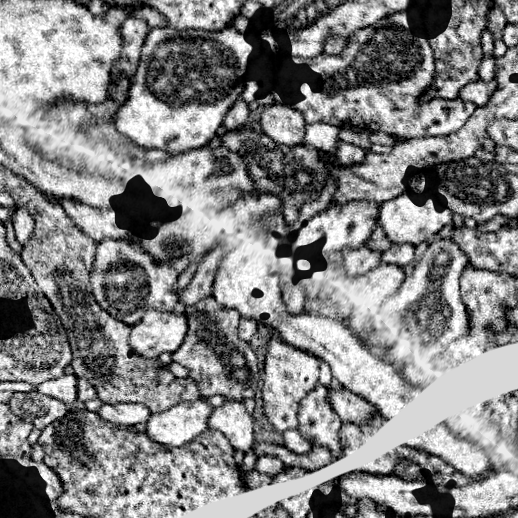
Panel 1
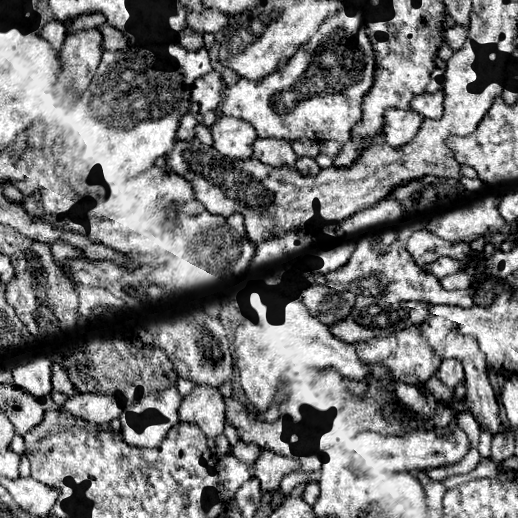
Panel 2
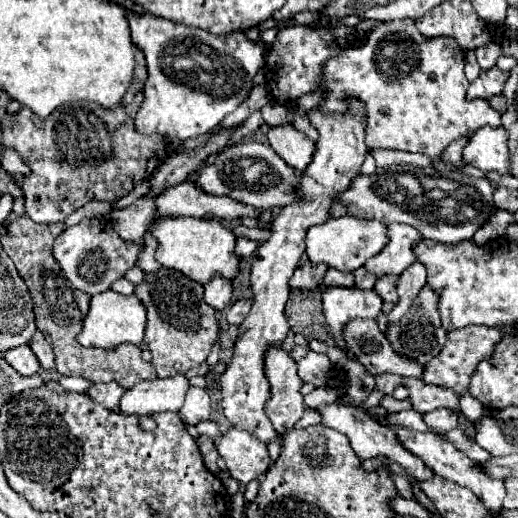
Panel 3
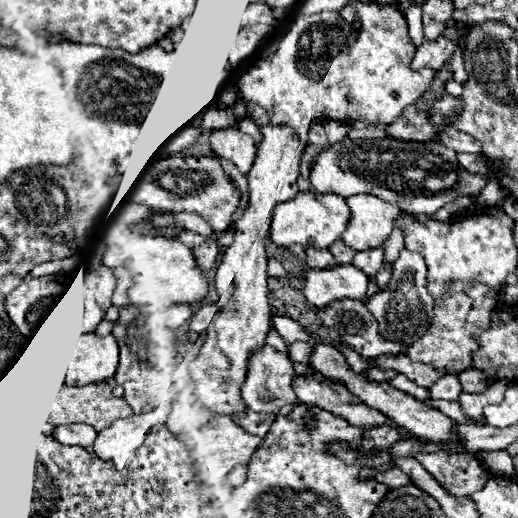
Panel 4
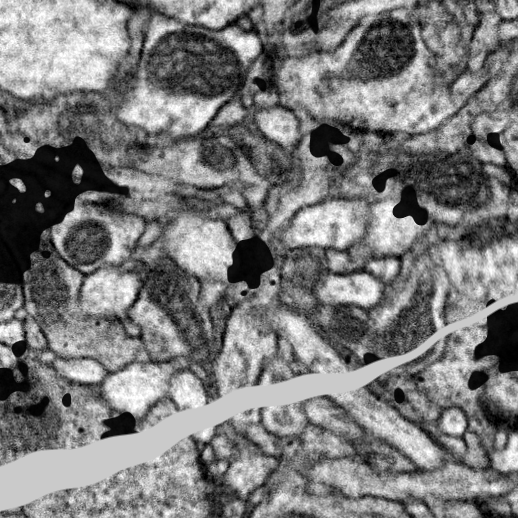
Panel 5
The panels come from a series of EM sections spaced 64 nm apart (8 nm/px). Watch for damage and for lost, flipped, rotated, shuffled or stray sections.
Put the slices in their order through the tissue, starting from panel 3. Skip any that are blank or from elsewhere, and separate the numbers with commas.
3, 4, 5, 1, 2

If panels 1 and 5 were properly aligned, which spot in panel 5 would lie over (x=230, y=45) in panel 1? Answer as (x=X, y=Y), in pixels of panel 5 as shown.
(x=230, y=43)

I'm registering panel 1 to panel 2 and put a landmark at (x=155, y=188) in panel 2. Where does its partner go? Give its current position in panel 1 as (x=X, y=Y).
(x=200, y=168)

